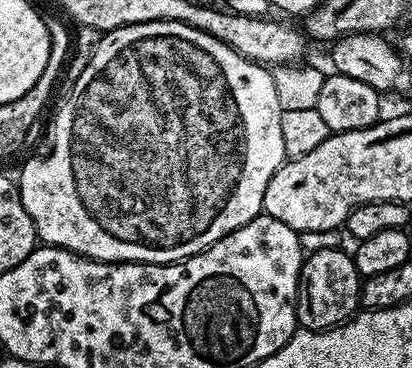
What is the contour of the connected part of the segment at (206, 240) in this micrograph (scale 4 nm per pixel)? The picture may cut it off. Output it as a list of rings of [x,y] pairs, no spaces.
[[[157,21],[156,23],[138,23],[128,27],[118,27],[112,31],[98,36],[99,44],[95,47],[95,52],[91,55],[91,60],[83,67],[83,72],[75,79],[75,84],[71,87],[71,92],[67,95],[67,100],[59,107],[59,112],[55,115],[55,144],[51,147],[51,152],[44,159],[31,159],[23,167],[23,172],[17,175],[17,186],[19,196],[29,213],[29,217],[35,226],[36,236],[48,247],[63,247],[67,251],[72,251],[74,255],[84,255],[86,259],[99,259],[102,263],[178,263],[181,259],[188,259],[191,255],[196,255],[198,251],[204,251],[206,247],[211,247],[221,237],[225,237],[238,227],[244,227],[250,219],[255,219],[263,211],[263,194],[273,177],[273,173],[283,166],[285,156],[283,153],[283,142],[281,141],[281,117],[282,109],[277,101],[277,89],[273,85],[273,74],[264,64],[254,63],[243,55],[238,55],[229,45],[217,41],[217,37],[209,37],[209,33],[201,33],[201,29],[193,29],[184,23],[170,23],[169,21]]]

